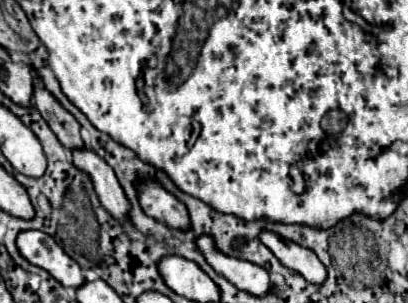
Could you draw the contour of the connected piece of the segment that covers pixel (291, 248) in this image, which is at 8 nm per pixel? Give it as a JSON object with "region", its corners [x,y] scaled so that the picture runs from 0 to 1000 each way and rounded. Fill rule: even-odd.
{"region":[[[645,759],[635,772],[640,799],[684,851],[684,865],[723,898],[733,898],[757,937],[792,937],[801,924],[801,884],[787,871],[787,858],[772,845],[767,825],[743,818],[723,799],[708,799],[669,766]]]}

